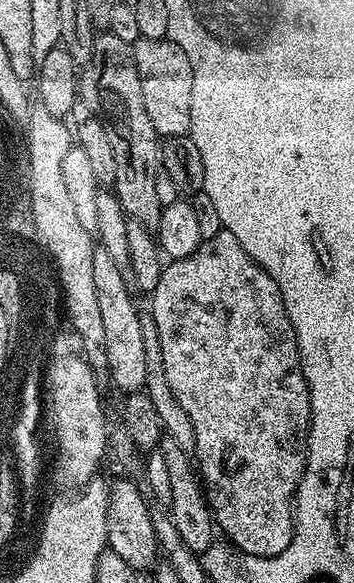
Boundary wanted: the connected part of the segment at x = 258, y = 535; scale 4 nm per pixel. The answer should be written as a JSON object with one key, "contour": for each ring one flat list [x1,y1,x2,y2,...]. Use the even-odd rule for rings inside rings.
{"contour":[[222,228,215,236,204,239,200,248,191,252,191,256,172,259,162,269,159,284,153,286,151,297,151,313,155,328,159,328,159,348,163,348,163,372,167,376,167,384,171,384,171,392,175,392,175,400,179,400,179,408,187,412,187,417,191,419,191,428,195,428,195,465,201,475,214,523,219,527,220,533,222,530,230,538,228,541,241,554,250,554,256,558,270,558,281,554,293,539,292,504,307,464,311,404,305,373,301,371,301,352,297,349,297,337,275,280,271,280,269,273,245,251,243,244,239,244,235,236,231,236,229,230]]}

